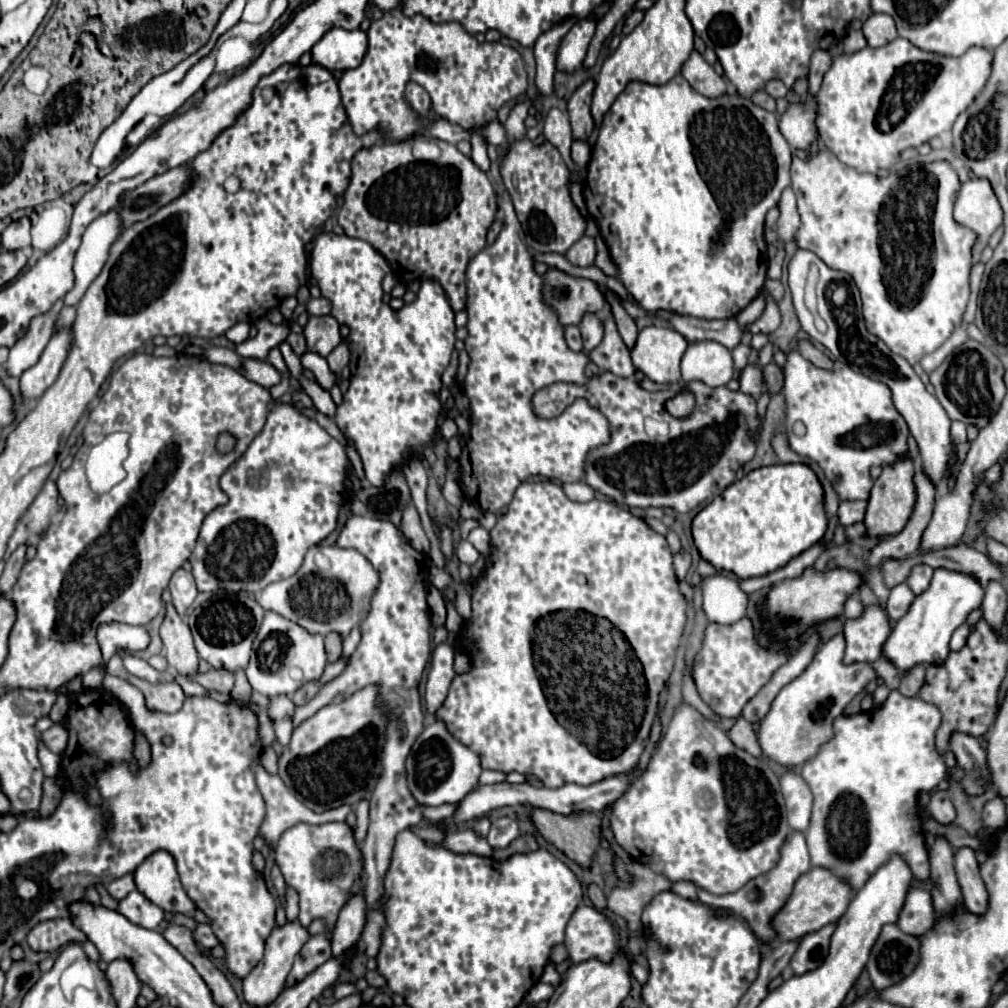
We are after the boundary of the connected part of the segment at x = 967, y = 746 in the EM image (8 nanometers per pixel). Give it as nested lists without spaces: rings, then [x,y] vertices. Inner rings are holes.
[[[952,732],[950,750],[956,754],[956,762],[962,768],[962,786],[968,794],[980,794],[988,782],[986,770],[986,750],[980,744],[980,738]]]

